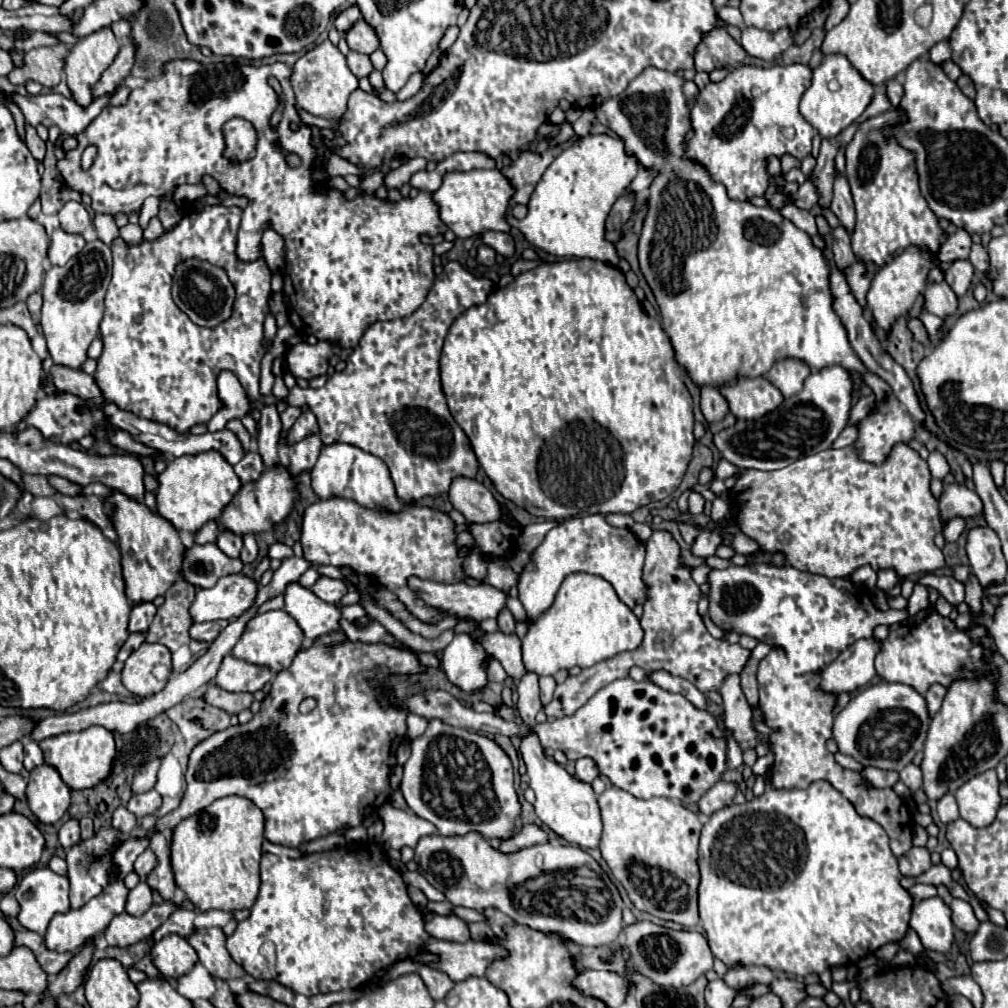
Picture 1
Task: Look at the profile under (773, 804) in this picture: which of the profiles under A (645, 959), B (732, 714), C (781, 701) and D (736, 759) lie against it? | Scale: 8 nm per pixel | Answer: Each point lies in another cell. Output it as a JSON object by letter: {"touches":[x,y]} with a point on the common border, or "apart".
{"A":{"touches":[707,942]},"B":"apart","C":{"touches":[849,801]},"D":"apart"}

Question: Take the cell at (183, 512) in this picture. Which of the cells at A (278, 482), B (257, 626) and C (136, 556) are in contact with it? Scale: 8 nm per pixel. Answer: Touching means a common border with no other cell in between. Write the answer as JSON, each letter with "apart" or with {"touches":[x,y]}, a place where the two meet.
{"A":{"touches":[230,501]},"B":"apart","C":{"touches":[169,522]}}

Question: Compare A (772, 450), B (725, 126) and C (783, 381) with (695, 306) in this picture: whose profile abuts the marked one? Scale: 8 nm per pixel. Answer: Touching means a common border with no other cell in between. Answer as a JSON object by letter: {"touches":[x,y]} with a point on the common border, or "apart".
{"A":{"touches":[832,365]},"B":{"touches":[712,176]},"C":{"touches":[789,358]}}

